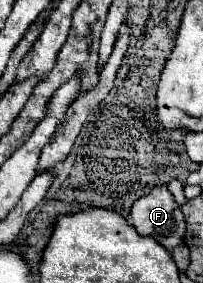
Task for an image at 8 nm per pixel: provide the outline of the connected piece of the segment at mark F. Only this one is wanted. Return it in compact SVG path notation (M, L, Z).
M167 187L151 189L149 195L131 207L131 223L139 235L153 237L167 251L185 237L185 219Z

